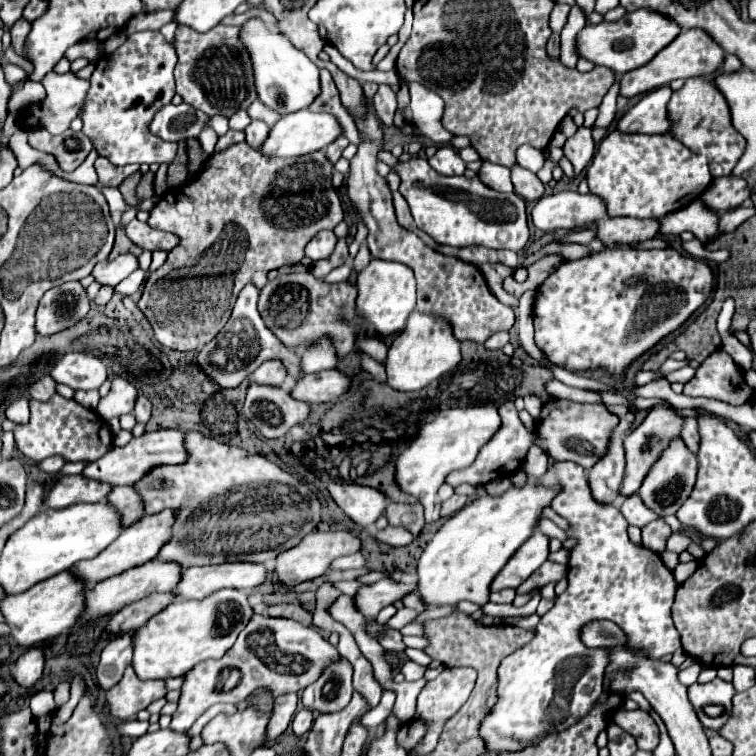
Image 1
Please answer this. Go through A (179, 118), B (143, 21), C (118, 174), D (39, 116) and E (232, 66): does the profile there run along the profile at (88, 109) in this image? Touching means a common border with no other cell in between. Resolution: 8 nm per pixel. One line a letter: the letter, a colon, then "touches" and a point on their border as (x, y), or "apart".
A: touches (154, 133)
B: touches (142, 31)
C: touches (117, 164)
D: touches (84, 97)
E: touches (174, 68)

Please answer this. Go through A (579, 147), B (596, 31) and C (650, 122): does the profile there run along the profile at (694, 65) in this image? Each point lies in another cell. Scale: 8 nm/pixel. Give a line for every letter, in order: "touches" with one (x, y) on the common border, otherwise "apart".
A: apart
B: touches (654, 55)
C: touches (657, 88)

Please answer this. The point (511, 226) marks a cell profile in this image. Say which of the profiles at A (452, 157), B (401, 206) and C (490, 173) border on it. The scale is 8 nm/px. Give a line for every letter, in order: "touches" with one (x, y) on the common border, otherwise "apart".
A: touches (439, 172)
B: touches (408, 206)
C: touches (490, 186)

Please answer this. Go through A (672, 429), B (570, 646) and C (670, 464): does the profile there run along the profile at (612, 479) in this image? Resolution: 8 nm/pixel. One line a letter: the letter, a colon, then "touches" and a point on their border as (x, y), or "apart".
A: touches (625, 463)
B: touches (592, 495)
C: apart

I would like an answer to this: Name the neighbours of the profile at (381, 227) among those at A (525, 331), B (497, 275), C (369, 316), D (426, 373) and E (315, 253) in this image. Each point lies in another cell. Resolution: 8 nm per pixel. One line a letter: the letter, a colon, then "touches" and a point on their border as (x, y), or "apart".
A: touches (515, 316)
B: touches (492, 292)
C: touches (406, 266)
D: touches (444, 320)
E: apart

